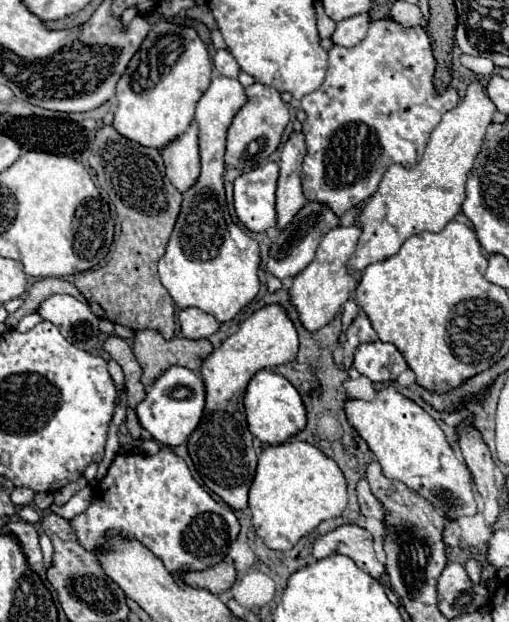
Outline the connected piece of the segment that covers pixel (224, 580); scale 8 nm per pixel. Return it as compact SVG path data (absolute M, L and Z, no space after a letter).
M226 556L220 564L200 570L200 572L186 572L184 582L192 588L206 588L212 594L220 594L224 590L230 590L230 586L236 580L234 562Z

